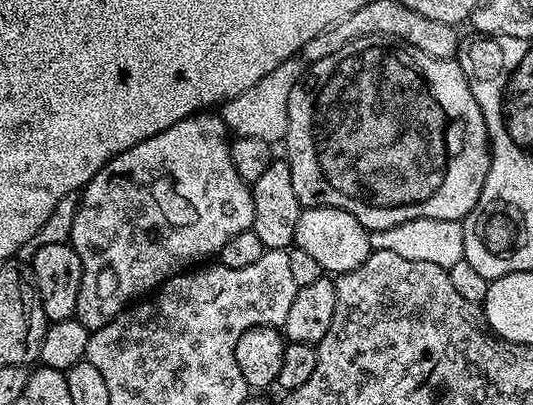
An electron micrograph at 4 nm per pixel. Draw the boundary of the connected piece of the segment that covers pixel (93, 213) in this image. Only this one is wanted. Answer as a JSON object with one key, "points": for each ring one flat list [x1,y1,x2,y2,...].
{"points":[[212,111,193,113,192,116,174,123,174,127,166,127,166,131,162,131,158,135,150,135,150,139,142,139,142,143,138,143,134,147,122,151,114,159,110,159,110,163,106,163,99,169,79,194,70,238,72,249,82,263,82,283,78,291,78,303,76,304,74,317,90,331,101,329,106,323,110,323,110,319,114,319,119,315,123,309,128,308,137,299,159,289,165,281,169,281,176,274,185,272,197,263,204,263,215,258,219,254,220,248,229,239,234,239,234,235,250,228,250,201,247,196,240,197,242,182,234,163,230,159,230,151,228,150,230,134,223,120,217,114,215,117,214,114,215,112]]}

